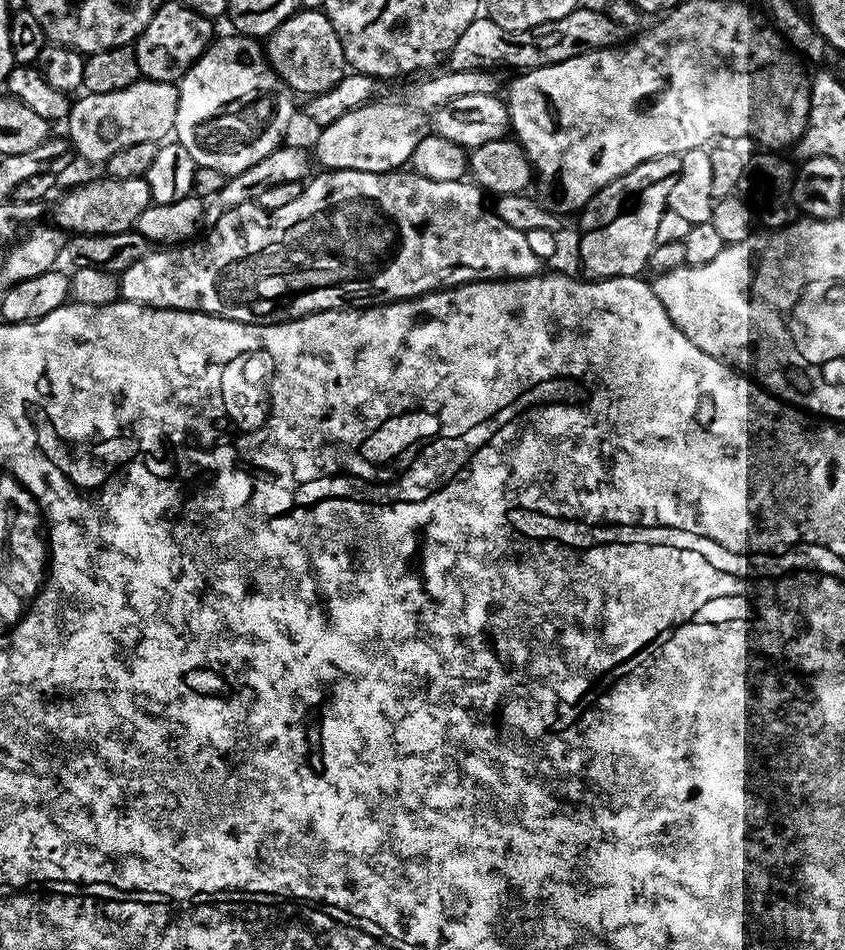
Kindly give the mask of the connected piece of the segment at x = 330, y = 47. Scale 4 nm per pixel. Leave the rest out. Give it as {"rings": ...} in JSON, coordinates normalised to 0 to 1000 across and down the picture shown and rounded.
{"rings":[[[353,11],[329,32],[315,39],[317,66],[331,81],[346,92],[347,98],[373,99],[394,93],[409,78],[405,44],[395,36],[395,27],[382,11],[361,13]]]}

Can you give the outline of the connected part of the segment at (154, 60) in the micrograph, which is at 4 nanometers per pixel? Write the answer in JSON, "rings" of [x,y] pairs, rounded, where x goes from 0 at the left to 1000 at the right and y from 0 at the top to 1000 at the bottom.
{"rings":[[[196,2],[193,4],[182,15],[182,19],[178,19],[173,32],[168,32],[168,36],[159,44],[167,81],[172,84],[212,85],[213,81],[220,78],[220,74],[225,74],[225,69],[230,69],[232,62],[236,61],[236,59],[246,52],[246,47],[251,45],[253,41],[251,25],[252,22],[247,20],[247,18],[225,11],[215,2],[208,2],[208,4]]]}

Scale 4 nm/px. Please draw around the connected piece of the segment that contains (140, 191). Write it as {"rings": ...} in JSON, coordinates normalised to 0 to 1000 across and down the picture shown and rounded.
{"rings":[[[122,187],[123,189],[104,189],[101,194],[95,194],[91,198],[85,198],[66,215],[65,239],[76,241],[80,246],[140,246],[141,244],[157,243],[163,234],[163,225],[173,221],[180,214],[178,196],[174,188],[170,187],[149,187],[148,189],[134,189]]]}

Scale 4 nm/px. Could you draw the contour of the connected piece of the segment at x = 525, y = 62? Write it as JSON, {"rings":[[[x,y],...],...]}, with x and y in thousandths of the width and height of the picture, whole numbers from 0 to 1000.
{"rings":[[[682,8],[670,19],[660,19],[656,23],[641,23],[641,27],[632,27],[628,34],[622,32],[599,32],[589,27],[589,23],[576,19],[564,19],[542,36],[542,44],[530,54],[528,60],[529,75],[542,74],[592,74],[598,67],[606,74],[640,72],[660,65],[670,65],[670,61],[684,61],[684,57],[702,55],[709,51],[723,51],[740,45],[738,29],[729,21],[720,18],[718,12]]]}

